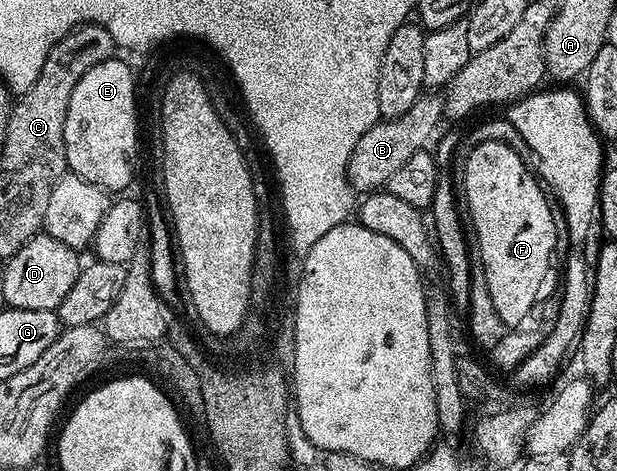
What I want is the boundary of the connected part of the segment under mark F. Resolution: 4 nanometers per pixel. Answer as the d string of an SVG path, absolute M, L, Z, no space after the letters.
M497 140L479 143L469 153L463 192L468 197L469 212L477 230L485 284L489 284L493 308L497 308L504 327L519 326L530 316L539 289L551 270L551 256L556 253L548 195L540 179L525 168L513 148Z

